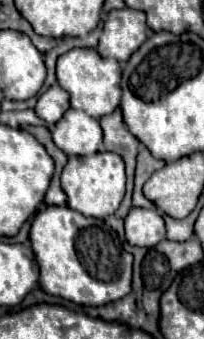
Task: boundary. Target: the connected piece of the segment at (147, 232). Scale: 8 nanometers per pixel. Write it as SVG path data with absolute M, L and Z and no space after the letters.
M133 207L125 217L125 235L129 245L153 247L165 239L165 223L159 211Z

